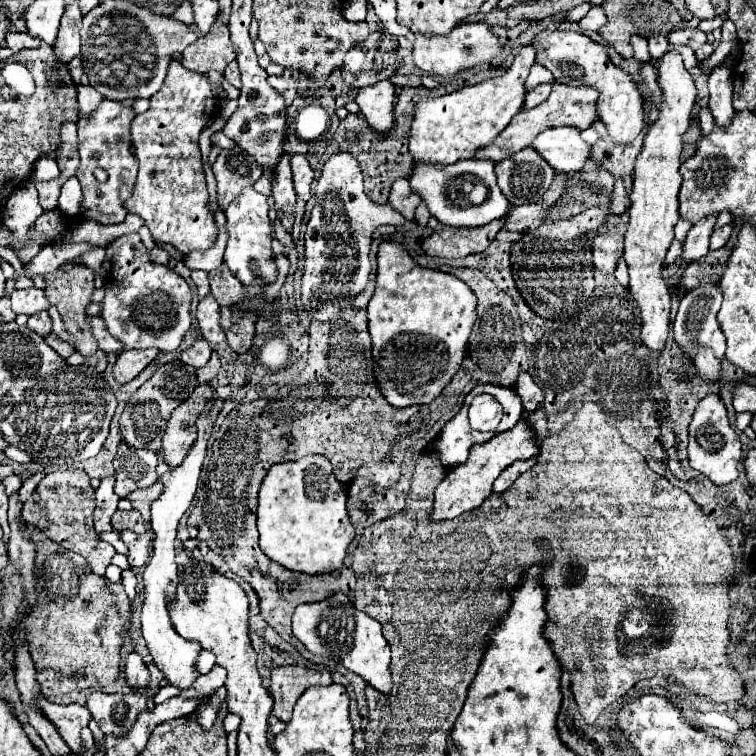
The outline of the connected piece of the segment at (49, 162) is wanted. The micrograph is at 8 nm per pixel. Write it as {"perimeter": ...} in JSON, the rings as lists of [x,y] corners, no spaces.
{"perimeter":[[[40,156],[36,162],[34,162],[34,170],[32,170],[32,178],[34,180],[54,180],[56,176],[60,174],[56,162],[48,156]]]}

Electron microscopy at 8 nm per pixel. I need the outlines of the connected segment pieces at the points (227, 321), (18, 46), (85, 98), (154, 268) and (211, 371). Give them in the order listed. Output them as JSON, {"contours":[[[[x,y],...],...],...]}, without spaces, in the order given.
{"contours":[[[[224,306],[222,316],[220,316],[220,324],[222,324],[222,330],[226,334],[228,346],[236,354],[244,354],[250,350],[252,338],[254,338],[254,316],[246,314],[240,322],[234,324],[232,322],[232,306]]],[[[8,32],[6,34],[6,44],[12,52],[20,52],[24,48],[38,48],[42,46],[42,40],[30,36],[30,34],[14,34],[14,32]]],[[[82,84],[78,86],[76,98],[78,98],[78,108],[82,114],[90,114],[102,102],[102,96],[98,94],[98,90],[94,90],[92,86],[82,86]]],[[[124,234],[124,236],[116,238],[106,248],[106,260],[102,264],[100,274],[104,278],[104,290],[106,290],[106,296],[102,300],[102,318],[106,320],[110,334],[116,336],[126,348],[154,346],[160,352],[170,352],[182,344],[182,340],[190,328],[190,322],[192,322],[192,318],[190,318],[190,300],[192,300],[190,286],[186,284],[186,280],[182,276],[172,272],[168,266],[154,264],[138,234]]],[[[214,352],[212,358],[210,358],[210,362],[208,362],[204,368],[196,370],[196,376],[198,376],[198,380],[212,380],[212,378],[218,374],[218,370],[220,370],[220,358],[218,358],[218,354]]]]}

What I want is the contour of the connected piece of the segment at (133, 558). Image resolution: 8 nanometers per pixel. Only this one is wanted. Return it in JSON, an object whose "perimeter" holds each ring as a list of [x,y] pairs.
{"perimeter":[[[122,530],[120,538],[126,542],[130,554],[128,554],[128,562],[132,568],[140,568],[144,564],[148,564],[150,560],[150,542],[152,542],[152,532],[146,534],[134,534],[132,530]]]}

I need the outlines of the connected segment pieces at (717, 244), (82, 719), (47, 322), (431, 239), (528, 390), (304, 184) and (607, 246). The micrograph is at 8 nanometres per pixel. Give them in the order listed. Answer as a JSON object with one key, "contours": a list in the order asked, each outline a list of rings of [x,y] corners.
{"contours":[[[[726,224],[726,226],[722,226],[722,228],[716,228],[716,230],[712,232],[712,236],[710,236],[710,250],[722,248],[722,246],[728,242],[730,234],[732,234],[732,224]]],[[[38,696],[38,708],[42,708],[44,716],[58,728],[58,734],[64,738],[64,742],[70,746],[72,752],[80,752],[80,730],[88,726],[90,712],[82,704],[52,704],[44,700],[44,696]]],[[[48,312],[32,314],[32,316],[28,318],[28,328],[30,328],[30,330],[34,330],[36,334],[40,334],[40,336],[44,336],[44,338],[46,338],[46,336],[52,332],[52,320],[50,320]]],[[[498,218],[480,228],[454,228],[442,226],[422,240],[422,250],[438,258],[464,258],[468,254],[484,252],[496,234],[504,228],[506,218]]],[[[526,372],[520,374],[514,388],[516,388],[518,396],[522,398],[522,404],[524,404],[526,412],[536,412],[542,406],[544,392],[536,386],[536,382],[530,378],[530,374],[526,374]]],[[[294,154],[290,158],[290,164],[292,164],[292,174],[294,174],[294,188],[296,188],[296,194],[308,202],[310,200],[310,184],[314,180],[314,170],[310,168],[306,156],[302,154]]],[[[606,232],[596,236],[594,240],[594,268],[604,272],[604,274],[612,274],[618,266],[618,260],[622,256],[622,248],[624,248],[624,234],[620,232]]]]}

